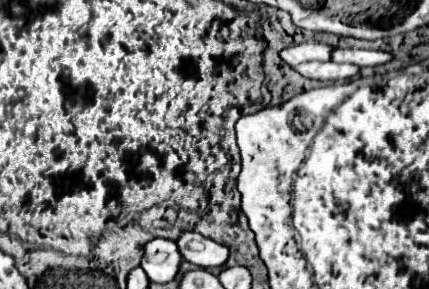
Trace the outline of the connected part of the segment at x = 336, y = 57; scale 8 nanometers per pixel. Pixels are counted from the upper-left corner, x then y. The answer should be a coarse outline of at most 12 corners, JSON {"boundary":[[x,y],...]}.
{"boundary":[[334,49],[332,61],[376,67],[392,61],[386,51]]}

